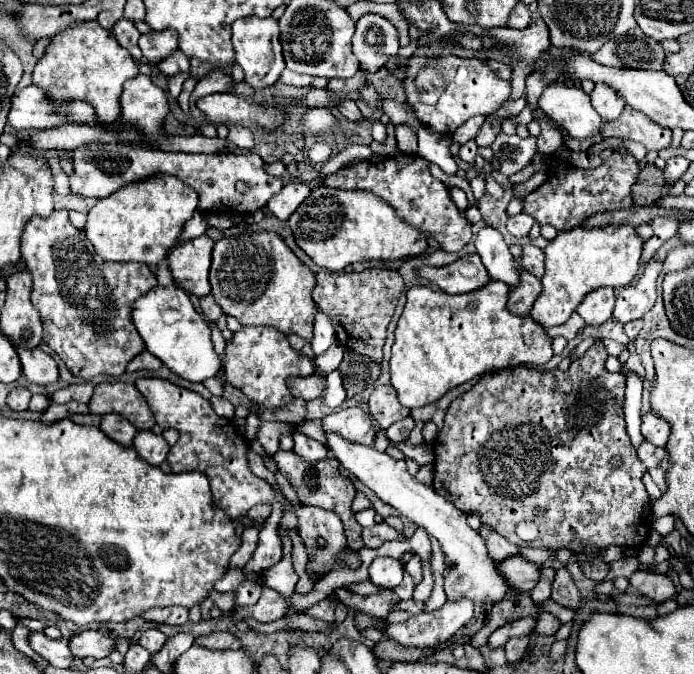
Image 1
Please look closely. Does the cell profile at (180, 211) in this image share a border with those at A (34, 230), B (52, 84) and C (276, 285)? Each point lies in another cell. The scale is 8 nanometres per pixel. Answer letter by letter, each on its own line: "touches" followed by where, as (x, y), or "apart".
A: touches (109, 259)
B: apart
C: apart

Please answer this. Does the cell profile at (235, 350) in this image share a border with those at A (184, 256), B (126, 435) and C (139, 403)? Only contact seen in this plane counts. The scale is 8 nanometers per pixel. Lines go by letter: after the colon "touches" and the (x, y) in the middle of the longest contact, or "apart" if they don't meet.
A: apart
B: apart
C: apart

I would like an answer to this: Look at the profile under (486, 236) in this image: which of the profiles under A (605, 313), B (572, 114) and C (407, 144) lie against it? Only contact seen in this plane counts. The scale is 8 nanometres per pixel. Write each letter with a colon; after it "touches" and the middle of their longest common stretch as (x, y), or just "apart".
A: apart
B: apart
C: apart

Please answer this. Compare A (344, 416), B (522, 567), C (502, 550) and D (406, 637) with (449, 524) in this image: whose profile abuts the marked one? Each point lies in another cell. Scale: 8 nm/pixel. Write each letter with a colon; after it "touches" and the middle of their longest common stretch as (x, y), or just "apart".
A: touches (347, 439)
B: touches (507, 578)
C: touches (487, 547)
D: touches (462, 597)

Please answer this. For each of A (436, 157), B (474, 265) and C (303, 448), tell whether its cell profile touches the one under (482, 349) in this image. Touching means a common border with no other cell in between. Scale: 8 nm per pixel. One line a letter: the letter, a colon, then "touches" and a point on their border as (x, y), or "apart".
A: apart
B: touches (464, 293)
C: apart

